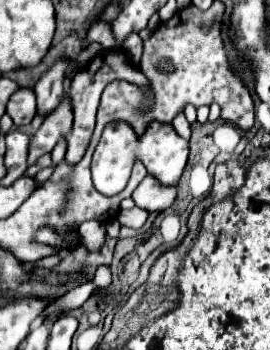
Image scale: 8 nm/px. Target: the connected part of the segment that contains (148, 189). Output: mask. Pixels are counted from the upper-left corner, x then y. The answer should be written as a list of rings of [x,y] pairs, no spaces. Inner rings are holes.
[[[147,175],[139,187],[133,191],[133,201],[137,207],[153,213],[153,211],[165,211],[174,203],[177,197],[176,187],[163,187],[155,181],[155,177]]]

